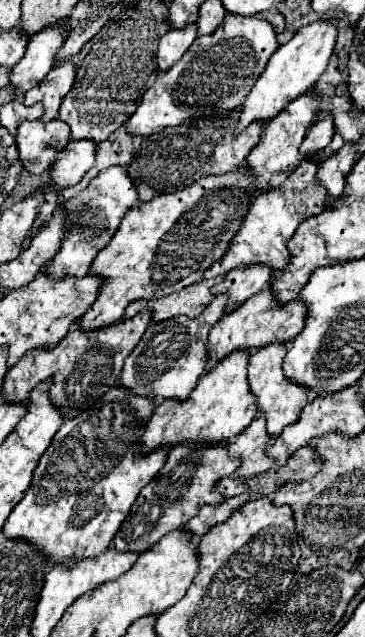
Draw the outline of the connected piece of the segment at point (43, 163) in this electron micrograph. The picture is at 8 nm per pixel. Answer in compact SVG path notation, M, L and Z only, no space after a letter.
M40 119L24 121L18 127L16 135L20 161L30 173L36 175L46 171L54 163L56 155L68 145L68 141L70 127L62 119L52 119L50 123L44 123Z

